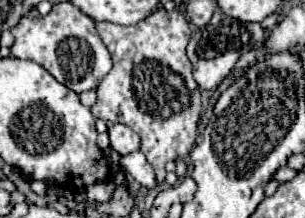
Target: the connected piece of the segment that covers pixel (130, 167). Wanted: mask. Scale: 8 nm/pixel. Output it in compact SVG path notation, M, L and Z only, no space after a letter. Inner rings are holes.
M136 151L136 153L130 153L126 157L120 157L120 167L134 179L138 181L144 189L154 189L158 185L158 181L154 179L154 169L150 167L148 159Z

